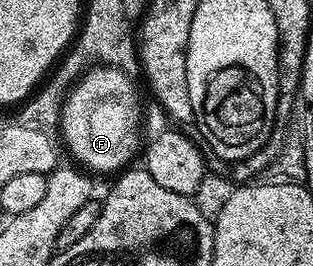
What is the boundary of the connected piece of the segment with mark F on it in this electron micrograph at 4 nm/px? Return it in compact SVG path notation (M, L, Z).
M95 66L86 70L66 94L59 134L65 137L65 146L73 153L72 161L82 162L77 164L86 171L98 170L101 174L124 171L137 149L138 154L142 149L143 105L133 81L130 75L113 66Z

